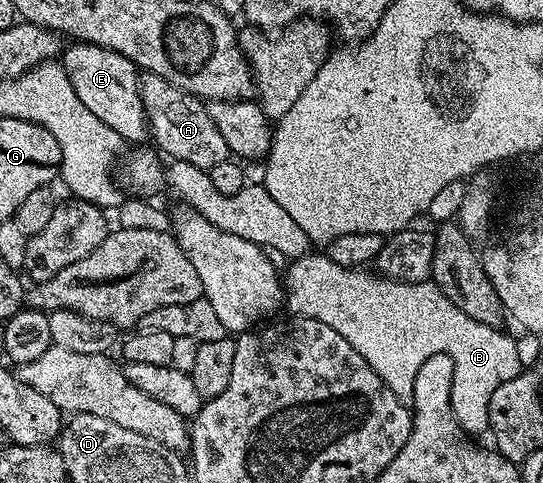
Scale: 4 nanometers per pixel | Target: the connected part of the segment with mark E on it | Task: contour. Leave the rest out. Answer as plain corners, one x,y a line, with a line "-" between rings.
75,41
70,45
72,47
68,51
66,48
62,52
61,65
69,77
69,85
73,85
73,93
77,93
77,97
81,97
82,103
85,104
85,109
89,109
89,113
94,113
99,120
105,121
105,125
109,125
109,129
113,129
113,133
117,133
120,140
127,142
128,139
131,143
139,143
143,138
146,137
147,139
149,128
146,111
142,105
141,75
134,61
121,53
110,51
107,47
99,47
95,43

